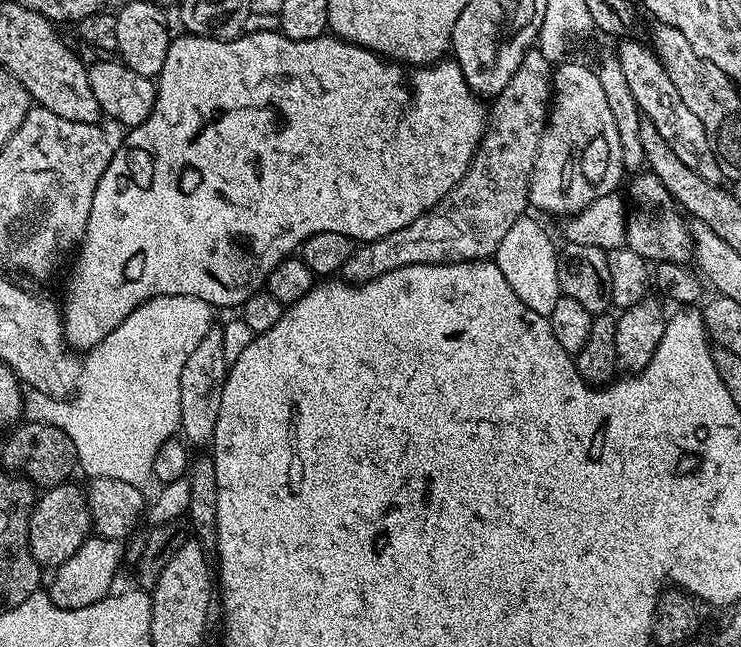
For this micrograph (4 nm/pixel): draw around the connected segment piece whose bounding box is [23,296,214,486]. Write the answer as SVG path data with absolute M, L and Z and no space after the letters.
M156 296L152 300L147 300L142 306L138 306L138 310L134 310L129 314L113 332L100 343L97 348L91 349L83 357L82 367L80 369L80 380L76 384L75 391L65 399L56 399L40 393L38 389L29 387L24 392L24 410L23 415L29 421L39 422L42 424L53 424L58 426L58 430L65 432L70 438L70 442L74 442L74 450L76 451L76 463L79 471L85 472L88 478L101 480L102 478L114 478L118 482L130 482L137 486L144 486L147 480L153 479L152 467L154 466L154 458L157 457L158 450L167 439L175 437L180 429L180 412L179 412L179 382L181 381L182 368L186 363L186 358L193 353L195 346L201 342L202 338L206 338L207 332L213 328L214 309L212 305L202 302L197 296Z

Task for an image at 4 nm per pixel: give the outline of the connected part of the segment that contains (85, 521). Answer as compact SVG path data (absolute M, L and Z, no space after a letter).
M65 482L55 484L47 489L37 499L36 505L32 507L32 517L28 527L28 545L34 554L34 558L40 565L50 566L55 570L82 546L82 542L88 539L93 531L92 515L88 509L88 497L83 487Z

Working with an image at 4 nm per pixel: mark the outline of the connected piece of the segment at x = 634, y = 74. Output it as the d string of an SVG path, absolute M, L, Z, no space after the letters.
M621 39L620 49L615 49L614 54L618 62L622 62L626 82L634 93L643 119L650 121L654 130L658 130L658 134L666 138L670 150L674 150L674 154L678 154L678 158L682 158L682 162L686 162L686 166L690 166L694 174L702 174L702 178L720 184L722 180L720 167L714 158L714 150L710 150L710 142L706 138L706 130L702 130L702 122L698 122L698 117L686 107L686 102L678 98L678 90L674 90L674 82L670 82L670 74L666 74L660 57L651 47L644 45L643 48L638 41L632 39Z

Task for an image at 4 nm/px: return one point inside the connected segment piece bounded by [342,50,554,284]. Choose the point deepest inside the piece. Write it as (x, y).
(469, 224)

